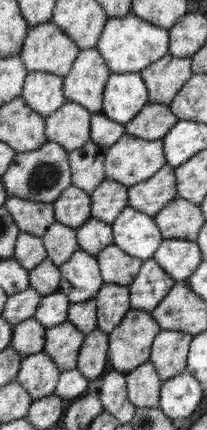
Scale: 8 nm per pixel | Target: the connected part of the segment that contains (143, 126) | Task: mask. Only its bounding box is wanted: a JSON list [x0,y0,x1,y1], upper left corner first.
[125,101,178,141]

